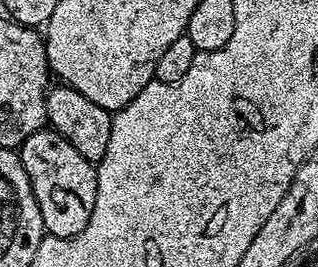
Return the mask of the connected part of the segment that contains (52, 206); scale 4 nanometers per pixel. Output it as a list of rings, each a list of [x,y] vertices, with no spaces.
[[[51,128],[34,132],[19,146],[18,153],[42,212],[45,231],[53,238],[69,238],[82,232],[90,220],[90,212],[94,212],[94,200],[98,192],[94,163],[86,160],[86,156],[81,156],[70,140]]]

